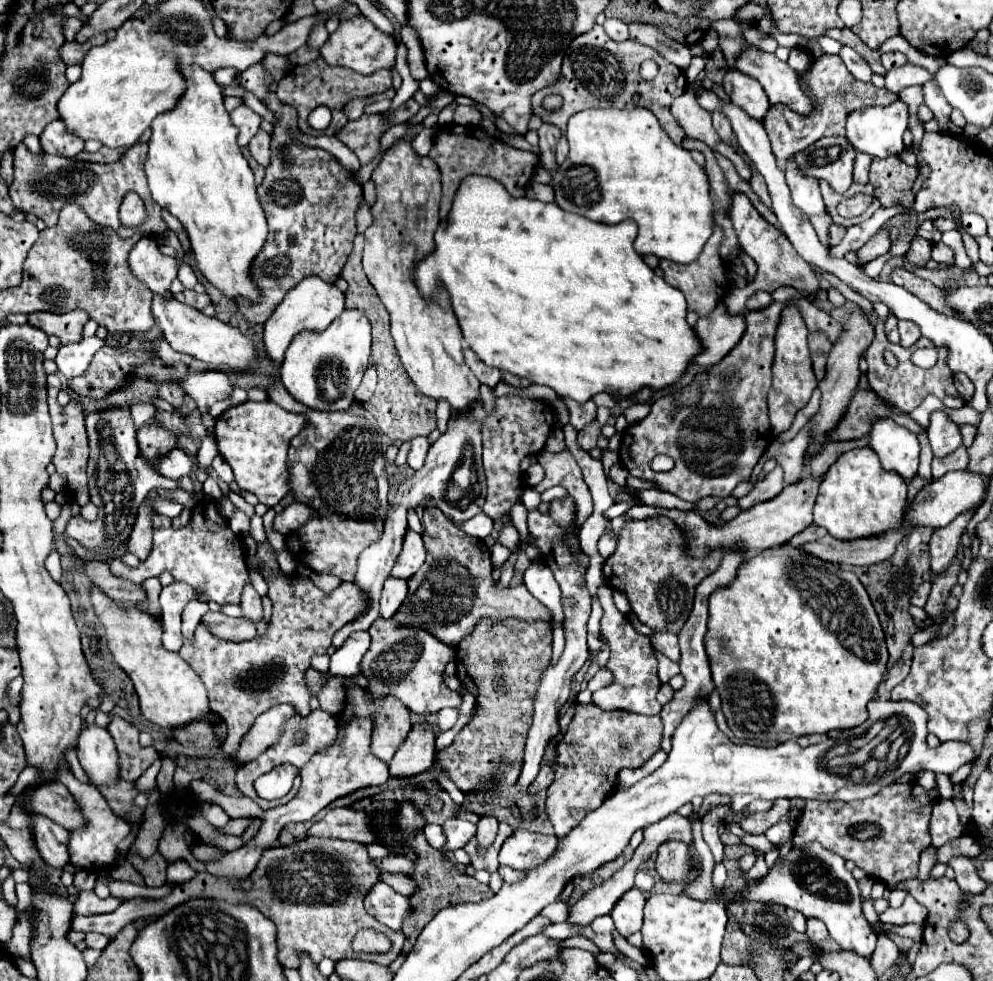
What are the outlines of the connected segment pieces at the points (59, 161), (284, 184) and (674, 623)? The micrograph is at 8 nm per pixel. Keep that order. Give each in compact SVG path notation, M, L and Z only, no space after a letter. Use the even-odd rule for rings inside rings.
M24 144L16 148L14 152L14 184L10 186L10 198L16 210L24 210L26 214L34 214L36 218L44 220L46 226L54 226L58 222L58 212L68 202L78 202L78 206L100 226L114 228L122 238L130 238L134 234L144 234L148 238L156 238L160 232L166 230L166 224L160 216L160 206L152 200L146 174L144 174L144 162L146 162L148 144L134 144L128 148L118 162L114 164L88 164L78 162L72 158L62 156L38 156L32 154ZM128 192L136 192L146 206L148 218L146 222L136 228L128 228L118 220L118 206L122 204L122 198Z
M262 62L240 74L240 86L262 98L262 102L266 102L278 118L272 134L272 162L266 168L262 186L258 188L258 198L270 226L266 248L260 252L260 256L256 256L252 268L252 276L262 292L262 300L258 304L238 300L238 310L252 324L264 324L284 300L286 292L306 276L319 276L328 284L336 282L348 260L348 254L352 252L352 240L356 236L354 216L364 198L356 176L346 170L332 154L320 148L296 144L288 136L288 130L298 130L296 110L280 104L276 94L268 92L270 84L272 76L266 72ZM292 198L298 198L298 202L290 204Z
M666 516L630 520L620 530L616 552L604 562L604 580L612 590L628 596L636 618L654 632L678 634L686 624L696 586L716 572L722 560L722 550L712 548L708 556L694 558L686 552L684 532Z

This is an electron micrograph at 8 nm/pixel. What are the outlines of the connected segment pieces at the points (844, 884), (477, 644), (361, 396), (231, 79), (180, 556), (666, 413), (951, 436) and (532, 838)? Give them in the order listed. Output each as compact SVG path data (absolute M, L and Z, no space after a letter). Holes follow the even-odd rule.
M702 836L694 838L696 852L700 856L700 872L694 880L690 880L684 888L684 894L698 902L714 902L720 900L724 904L732 902L762 902L762 904L778 904L790 910L804 914L806 918L818 918L828 926L830 936L838 942L840 950L852 950L864 958L870 958L876 948L876 930L868 924L862 914L862 896L858 890L858 882L852 872L846 870L846 860L836 856L834 852L822 848L820 842L804 844L802 848L792 848L788 856L778 858L778 862L768 868L768 874L760 878L756 884L748 884L744 888L716 888L712 884L714 872L714 856L704 842ZM814 882L820 882L820 890L814 890Z
M478 620L472 634L464 636L456 646L456 676L466 688L472 688L478 712L470 724L456 734L450 746L438 750L436 758L462 794L500 792L516 784L522 768L526 734L532 724L532 694L550 658L552 628L542 620Z
M368 368L366 374L364 374L364 378L362 378L360 388L358 388L356 394L354 394L354 396L356 396L356 402L368 400L368 398L372 396L374 388L376 388L376 370L374 370L374 368Z
M224 68L224 70L216 70L214 78L218 84L228 86L228 84L238 84L238 72L234 68Z
M202 500L194 506L190 522L186 526L174 528L168 516L152 512L153 547L148 560L144 560L138 568L128 568L114 558L110 562L110 570L114 576L132 580L136 584L144 582L150 576L160 576L162 572L170 572L174 580L190 584L198 594L206 594L216 604L240 604L240 596L246 584L250 584L250 574L246 566L244 542L238 534L234 534L228 526L226 516L220 512L216 500Z
M772 302L770 306L762 310L752 310L746 312L746 334L742 336L740 344L708 374L700 374L694 380L702 384L704 396L698 406L682 408L676 418L670 416L672 406L672 396L660 398L652 404L650 414L632 426L626 428L622 434L622 448L620 448L620 462L626 466L626 470L632 476L638 478L650 478L658 484L660 490L676 494L682 500L688 502L698 502L704 496L718 496L726 498L732 494L732 490L740 484L746 482L758 464L760 456L770 444L770 424L768 424L768 408L766 408L766 396L772 386L772 362L774 362L774 338L776 338L776 328L780 324L782 310L786 308L786 302ZM656 454L668 454L676 460L676 468L670 472L654 472L650 468L650 462Z
M934 412L930 420L932 422L928 426L928 438L930 438L932 454L936 458L944 458L962 444L962 436L958 432L958 426L952 424L948 416L944 416L944 412Z
M516 830L500 850L500 864L506 864L514 870L528 872L536 864L542 864L552 850L556 848L558 838L536 834L528 830Z

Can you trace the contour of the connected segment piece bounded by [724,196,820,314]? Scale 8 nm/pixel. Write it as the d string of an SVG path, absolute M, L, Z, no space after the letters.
M732 196L732 208L730 208L730 220L734 224L734 230L738 234L740 246L742 250L756 262L758 270L754 280L746 286L746 290L734 290L730 292L724 302L728 304L728 310L732 314L744 312L744 304L750 298L750 294L754 294L756 290L766 290L766 292L774 292L776 288L782 286L792 286L798 292L802 292L808 300L814 300L814 296L820 292L820 280L814 274L814 270L810 268L808 262L800 260L800 256L794 252L794 248L788 244L788 238L774 228L772 224L764 222L764 218L756 212L756 208L752 208L750 200L746 196Z

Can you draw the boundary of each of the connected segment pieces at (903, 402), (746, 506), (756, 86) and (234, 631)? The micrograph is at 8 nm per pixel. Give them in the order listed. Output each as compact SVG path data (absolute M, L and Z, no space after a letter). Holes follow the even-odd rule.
M878 320L878 324L876 324L876 338L874 338L872 346L868 348L868 352L865 354L866 362L868 362L867 379L870 388L872 388L880 398L892 402L892 404L894 404L898 410L902 410L902 412L912 412L916 406L922 404L922 400L924 400L928 394L934 394L936 398L940 398L948 408L960 408L960 406L964 406L966 402L964 402L964 398L958 394L958 390L956 390L956 386L954 386L954 380L952 380L952 372L950 372L950 368L948 368L948 364L946 364L946 354L948 354L946 348L938 348L938 352L940 352L938 362L936 362L936 366L930 368L930 370L922 370L922 368L918 368L918 366L914 366L914 364L910 362L910 354L912 354L916 348L924 348L924 346L934 346L934 344L932 344L932 340L928 340L928 338L920 338L920 340L918 340L914 346L910 346L910 348L902 348L900 344L888 342L888 340L886 340L886 334L884 334L884 322ZM884 350L892 350L892 352L894 352L894 356L896 356L898 362L900 362L898 368L890 368L890 366L884 362Z
M776 466L770 474L766 474L764 480L760 480L760 482L752 488L750 494L746 494L744 498L738 500L738 508L740 508L740 510L750 510L752 506L756 506L756 504L760 504L760 502L766 502L766 500L776 498L776 496L782 492L782 488L784 488L782 474L784 474L784 472L780 472L780 466Z
M728 70L722 86L724 86L726 94L730 96L732 104L740 106L750 118L754 118L758 122L764 120L764 116L770 108L770 102L758 80L752 80L750 76L744 76L738 70Z
M206 612L202 616L202 624L206 624L206 628L222 640L230 640L230 642L242 642L242 640L250 640L252 636L258 636L260 632L264 632L264 628L268 626L266 620L254 624L246 618L228 618L220 612Z

